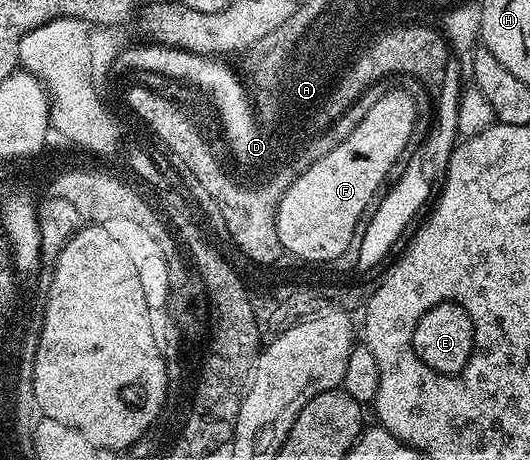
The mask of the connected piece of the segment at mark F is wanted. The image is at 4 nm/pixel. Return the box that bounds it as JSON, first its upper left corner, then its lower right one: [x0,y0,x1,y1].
[275,91,414,262]

